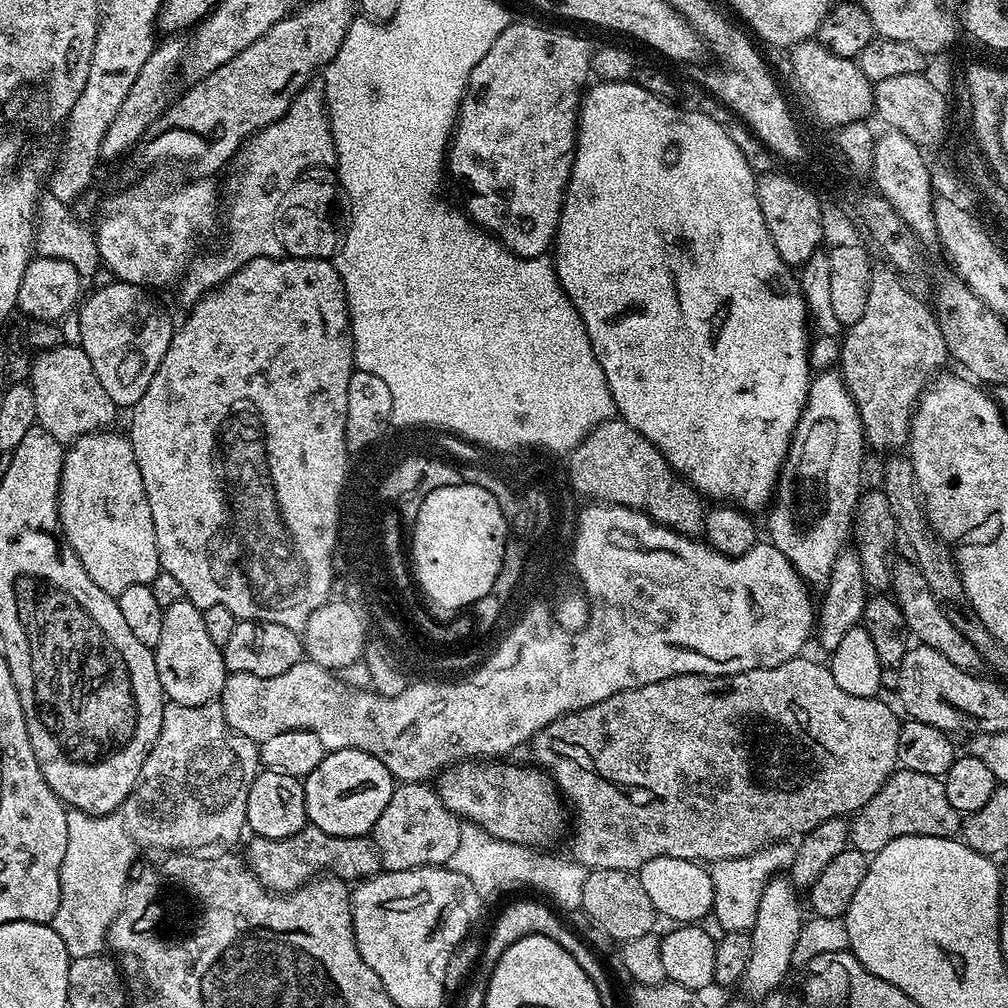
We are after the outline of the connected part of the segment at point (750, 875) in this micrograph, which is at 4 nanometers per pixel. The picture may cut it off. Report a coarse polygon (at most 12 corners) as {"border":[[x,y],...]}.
{"border":[[777,841],[708,870],[724,932],[752,929],[763,888],[794,859]]}

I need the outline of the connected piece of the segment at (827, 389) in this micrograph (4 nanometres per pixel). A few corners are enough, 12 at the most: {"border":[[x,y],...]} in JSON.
{"border":[[817,371],[767,539],[827,585],[862,491],[862,418]]}

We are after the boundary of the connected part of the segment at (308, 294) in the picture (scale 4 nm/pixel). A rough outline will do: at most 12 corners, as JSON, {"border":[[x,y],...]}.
{"border":[[331,259],[191,305],[132,444],[183,599],[303,629],[344,471]]}

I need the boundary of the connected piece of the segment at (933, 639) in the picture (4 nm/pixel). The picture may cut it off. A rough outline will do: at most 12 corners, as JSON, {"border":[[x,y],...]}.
{"border":[[908,559],[891,569],[904,626],[927,648],[976,672],[978,650],[954,630]]}

